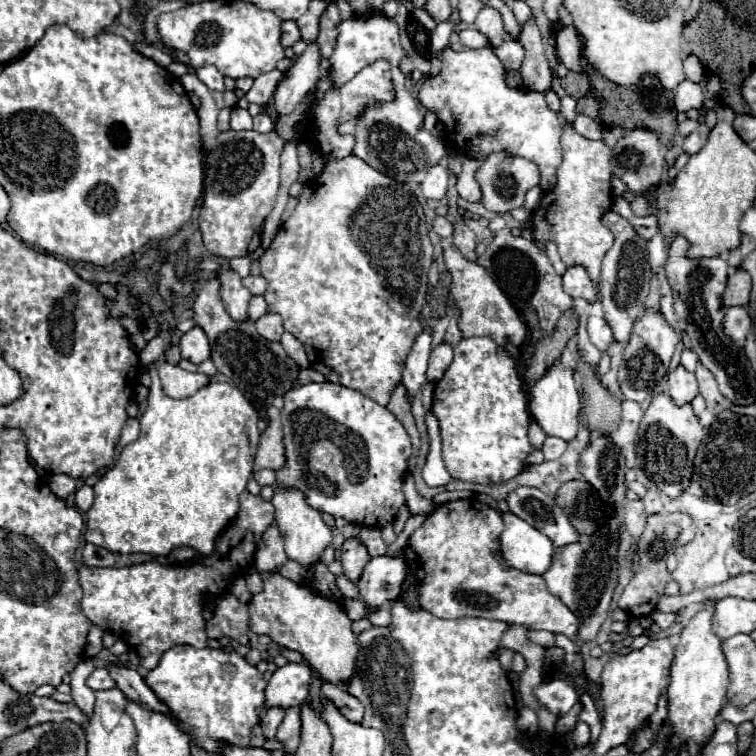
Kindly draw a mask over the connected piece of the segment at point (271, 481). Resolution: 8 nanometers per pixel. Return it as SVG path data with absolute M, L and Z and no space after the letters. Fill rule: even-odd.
M263 468L263 470L257 470L255 474L253 474L253 478L257 480L257 484L259 486L275 486L275 472L273 470L269 470L269 468Z

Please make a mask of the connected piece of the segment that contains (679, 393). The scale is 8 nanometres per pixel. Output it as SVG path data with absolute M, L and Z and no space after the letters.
M683 366L671 370L667 382L669 382L669 396L675 404L689 404L697 396L697 378Z

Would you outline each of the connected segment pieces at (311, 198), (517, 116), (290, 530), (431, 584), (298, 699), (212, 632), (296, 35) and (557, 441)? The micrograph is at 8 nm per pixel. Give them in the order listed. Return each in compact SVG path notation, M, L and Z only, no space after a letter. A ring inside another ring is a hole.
M347 156L347 158L341 158L337 162L327 164L325 170L319 176L315 176L313 180L309 180L305 184L303 194L299 196L297 208L293 210L289 220L283 222L283 226L279 228L271 246L259 258L261 276L269 282L267 292L263 294L263 298L269 306L269 312L275 312L275 314L283 316L285 330L289 334L293 334L305 346L309 362L313 364L311 368L321 372L329 382L359 390L365 396L373 398L381 406L387 406L393 388L397 388L397 384L401 382L401 372L405 368L405 358L413 348L413 340L417 338L417 332L421 332L421 318L419 316L421 316L423 306L427 304L427 290L429 290L427 270L429 270L431 262L433 262L433 246L431 246L431 240L427 236L427 224L425 224L423 208L417 202L415 194L409 190L407 184L399 184L399 182L391 180L389 176L377 172L375 168L371 168L367 162L363 162L357 156Z
M451 46L443 48L439 54L441 72L437 76L427 74L421 88L419 88L419 104L433 112L441 122L443 140L453 146L457 152L477 152L489 156L491 152L505 152L511 156L521 156L537 164L541 174L541 188L549 190L555 186L555 170L561 164L561 122L555 112L549 110L545 96L541 92L523 90L523 88L509 88L505 82L505 68L495 56L491 48L463 48L455 52Z
M277 488L271 502L275 506L275 520L277 520L279 532L283 536L285 552L287 552L289 560L295 560L295 562L299 562L305 568L315 566L319 562L319 556L323 554L323 550L333 540L331 528L323 522L321 514L317 510L313 510L305 502L305 496L299 490L283 490L283 488Z
M465 498L465 500L455 500L435 506L435 510L427 516L427 520L409 536L403 549L408 568L420 578L417 594L421 608L425 608L427 612L439 618L481 616L481 618L503 620L507 624L521 624L529 630L549 630L555 634L565 634L567 638L573 640L577 634L579 620L565 604L561 604L561 600L557 600L557 596L553 596L547 590L545 580L535 574L501 568L501 564L493 556L493 550L499 548L497 540L501 532L503 532L501 514L489 508L487 504L479 502L477 498Z
M287 664L277 668L265 688L265 706L267 708L293 708L301 706L309 692L311 668L307 664Z
M229 594L217 600L215 614L207 622L207 634L209 638L229 636L233 640L241 640L247 634L247 626L249 626L247 604L239 602L233 594Z
M283 22L281 24L281 46L283 48L293 46L293 42L299 40L299 38L301 38L301 32L299 32L295 22Z
M551 436L551 438L545 440L541 452L543 452L545 460L557 460L557 458L565 452L565 448L567 448L567 442L565 442L565 440L561 440L561 438L553 438L553 436Z

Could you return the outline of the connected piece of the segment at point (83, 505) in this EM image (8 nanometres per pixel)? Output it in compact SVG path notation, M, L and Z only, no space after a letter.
M81 486L77 492L75 492L75 504L77 504L77 508L79 510L87 510L89 506L91 506L91 502L93 502L93 488L91 486Z

